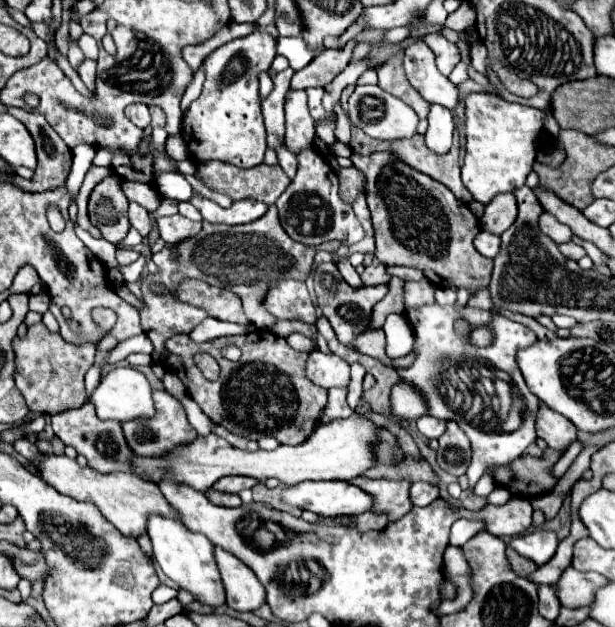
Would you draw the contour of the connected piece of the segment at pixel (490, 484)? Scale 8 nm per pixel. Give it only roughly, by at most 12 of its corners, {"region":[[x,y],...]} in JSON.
{"region":[[483,474],[474,487],[474,493],[487,497],[494,490],[494,481]]}

